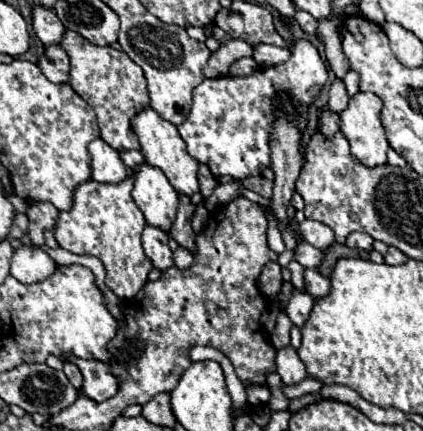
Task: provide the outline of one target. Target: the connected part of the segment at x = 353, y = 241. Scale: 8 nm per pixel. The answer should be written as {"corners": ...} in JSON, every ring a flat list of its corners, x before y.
{"corners":[[350,233,346,239,348,247,356,247,356,249,364,249,364,251,372,251,372,243,374,243,374,239,368,233]]}

